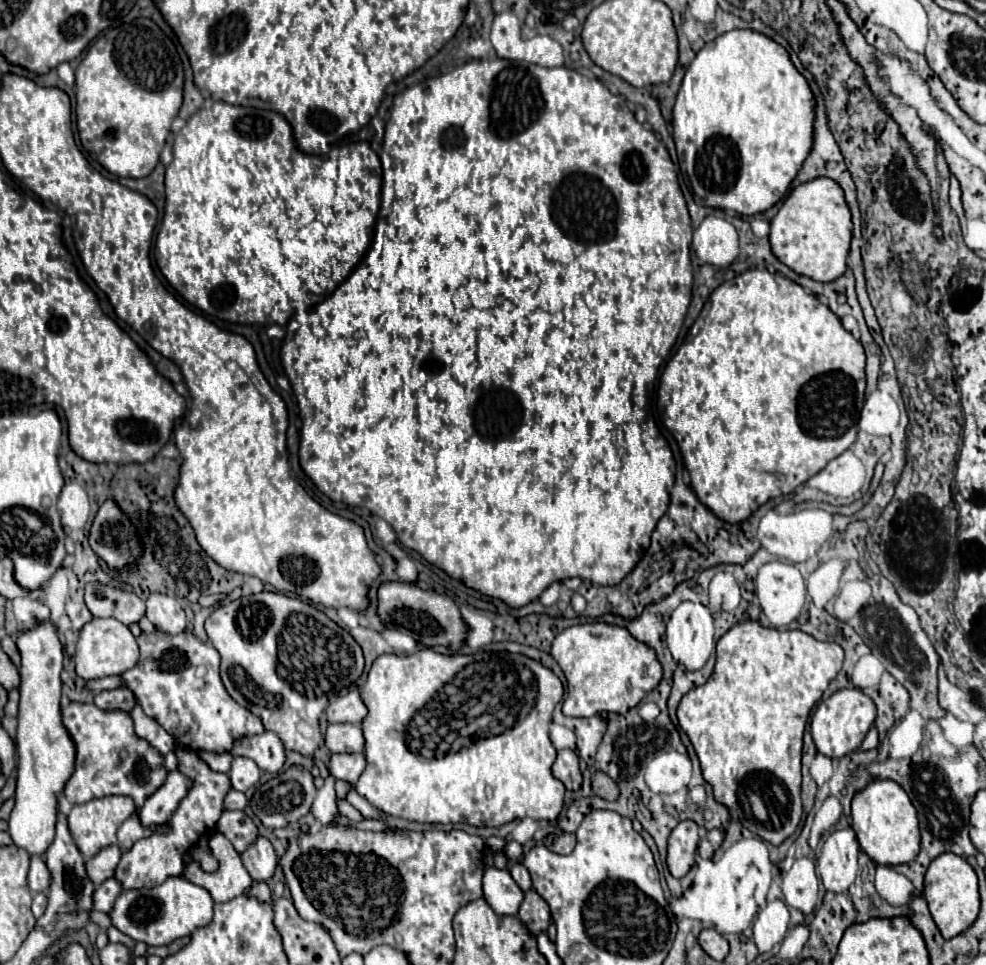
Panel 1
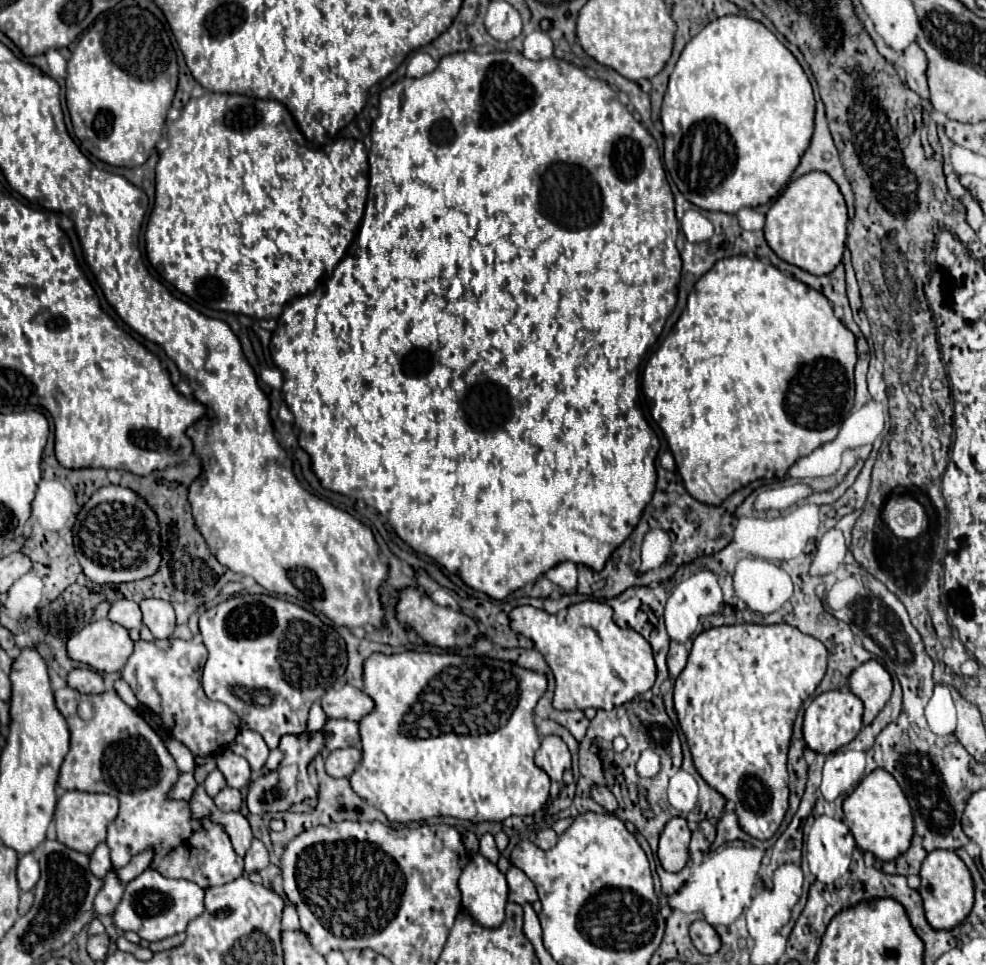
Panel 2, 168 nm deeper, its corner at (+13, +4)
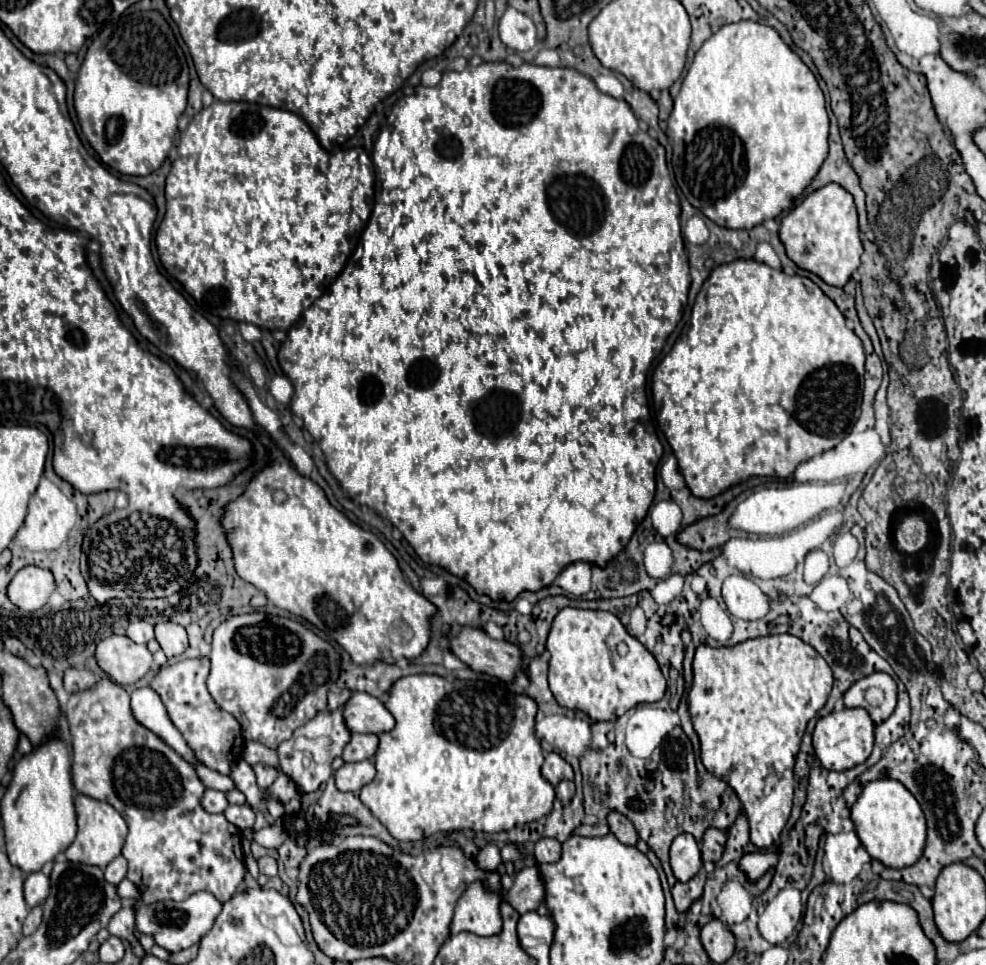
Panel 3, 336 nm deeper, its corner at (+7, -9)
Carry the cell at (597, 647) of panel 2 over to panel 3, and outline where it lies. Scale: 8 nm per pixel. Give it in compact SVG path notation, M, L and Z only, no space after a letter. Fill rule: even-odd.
M565 607L553 619L547 649L551 653L549 687L555 699L563 707L583 711L591 721L613 721L631 707L661 701L665 695L665 677L655 657L609 611ZM619 643L629 647L625 655L619 655Z

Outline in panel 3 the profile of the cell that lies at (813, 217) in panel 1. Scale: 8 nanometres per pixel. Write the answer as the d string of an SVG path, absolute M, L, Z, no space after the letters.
M829 183L819 191L807 195L793 211L781 219L779 237L787 249L787 255L797 267L819 275L827 285L843 287L853 271L861 265L863 243L859 237L857 209L853 195L837 183Z

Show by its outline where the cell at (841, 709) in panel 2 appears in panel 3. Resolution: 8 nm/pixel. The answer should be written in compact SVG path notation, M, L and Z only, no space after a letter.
M841 709L821 717L813 731L813 747L821 765L825 769L845 771L863 763L873 751L873 729L875 723L865 709Z

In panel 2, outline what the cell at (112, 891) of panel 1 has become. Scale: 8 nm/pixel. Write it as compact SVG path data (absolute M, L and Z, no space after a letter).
M115 870L107 872L107 876L103 878L103 886L95 896L95 904L93 904L95 912L101 915L113 914L121 900L121 890L123 890L123 884L119 882Z

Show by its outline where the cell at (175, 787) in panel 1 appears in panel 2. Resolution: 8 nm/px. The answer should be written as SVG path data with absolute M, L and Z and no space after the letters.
M181 772L177 782L171 786L169 790L169 798L171 800L189 800L191 794L195 790L195 780L193 780L193 774L185 774Z

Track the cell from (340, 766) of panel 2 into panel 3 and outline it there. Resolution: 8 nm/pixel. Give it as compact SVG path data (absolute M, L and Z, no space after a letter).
M373 761L345 763L339 771L335 771L335 783L339 791L359 791L363 785L373 781L375 765Z

